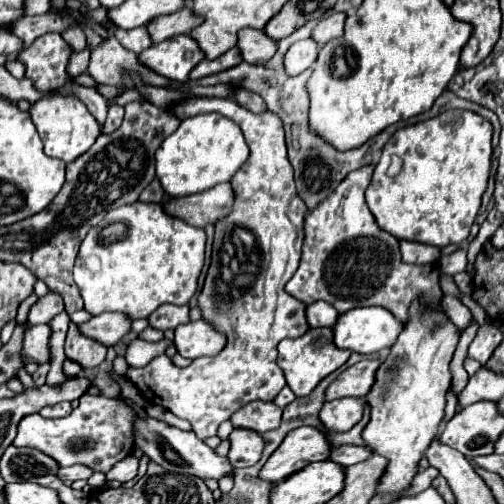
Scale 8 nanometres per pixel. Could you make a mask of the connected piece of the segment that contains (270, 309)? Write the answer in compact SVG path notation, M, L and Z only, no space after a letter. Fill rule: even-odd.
M215 97L187 99L187 103L179 103L171 111L177 111L181 119L201 113L221 113L241 127L251 149L251 155L243 167L245 171L237 171L237 175L231 179L237 203L233 211L215 225L211 267L199 295L203 319L209 319L217 329L227 333L225 349L215 357L199 357L185 369L173 365L173 361L165 359L165 355L155 357L141 369L127 369L127 379L137 385L141 395L155 395L151 399L153 403L167 407L181 419L187 419L193 425L197 437L207 439L217 433L217 427L229 419L233 411L249 401L273 401L281 387L285 387L285 375L277 365L277 345L281 339L301 337L301 333L307 333L309 329L309 323L305 319L307 305L283 291L285 283L299 267L301 247L305 239L303 221L307 215L307 205L301 201L295 189L293 167L287 159L283 123L277 119L277 115L271 111L255 115L243 109L237 101ZM235 229L249 229L253 233L253 243L259 249L259 265L253 273L253 285L245 293L239 297L223 299L217 293L221 247L227 241L225 237L229 233L237 233Z

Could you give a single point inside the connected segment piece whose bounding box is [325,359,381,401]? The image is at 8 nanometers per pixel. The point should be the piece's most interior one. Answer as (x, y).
(355, 381)

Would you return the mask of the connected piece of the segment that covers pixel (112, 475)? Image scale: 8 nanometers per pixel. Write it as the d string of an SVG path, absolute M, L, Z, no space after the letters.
M127 455L107 471L107 479L117 479L125 483L137 475L137 467L139 467L139 459L135 455Z

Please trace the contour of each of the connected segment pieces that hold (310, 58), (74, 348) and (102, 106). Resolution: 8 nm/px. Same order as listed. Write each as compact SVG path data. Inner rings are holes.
M313 39L297 41L289 47L285 55L285 69L289 71L289 75L299 75L315 63L317 55L319 55L319 45Z
M69 323L67 341L65 341L67 359L77 361L83 369L91 369L91 367L97 367L99 363L103 363L105 353L107 353L107 347L103 343L87 339L85 335L81 335L81 331L75 323Z
M69 83L69 87L61 87L59 93L77 95L77 97L87 105L87 109L89 109L91 115L97 119L97 123L99 123L101 127L105 125L105 119L107 119L107 101L105 101L95 89L81 87L81 85L75 85L75 83Z

